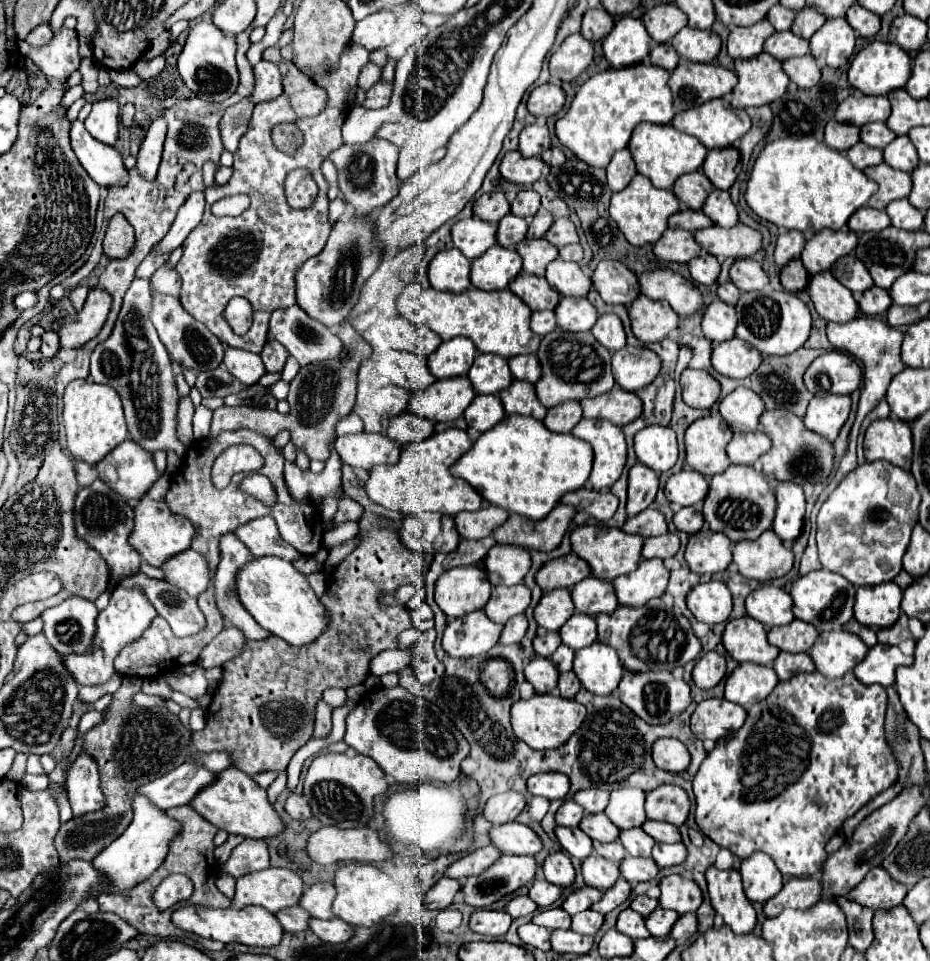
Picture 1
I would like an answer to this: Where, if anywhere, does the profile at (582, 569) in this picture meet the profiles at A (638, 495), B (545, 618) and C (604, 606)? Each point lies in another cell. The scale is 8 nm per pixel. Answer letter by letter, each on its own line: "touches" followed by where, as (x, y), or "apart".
A: apart
B: touches (557, 588)
C: touches (579, 581)

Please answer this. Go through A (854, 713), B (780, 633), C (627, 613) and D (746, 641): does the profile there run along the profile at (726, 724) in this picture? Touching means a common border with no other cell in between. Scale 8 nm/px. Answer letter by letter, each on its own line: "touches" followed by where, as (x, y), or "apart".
A: touches (737, 729)
B: apart
C: apart
D: apart

